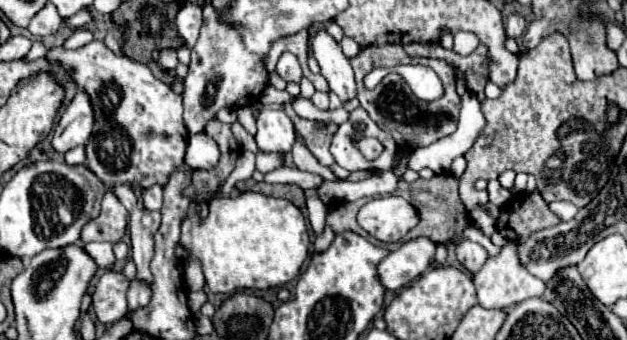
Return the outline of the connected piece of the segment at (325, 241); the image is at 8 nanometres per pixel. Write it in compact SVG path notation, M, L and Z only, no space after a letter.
M325 227L325 231L323 231L323 235L321 237L317 237L315 239L315 243L313 243L313 253L321 253L321 251L325 251L325 249L329 249L329 245L333 243L333 239L335 239L335 233L329 229L329 227Z

